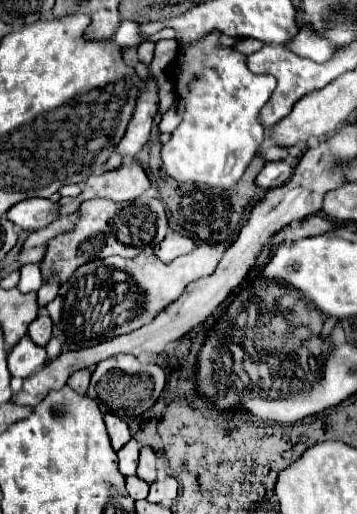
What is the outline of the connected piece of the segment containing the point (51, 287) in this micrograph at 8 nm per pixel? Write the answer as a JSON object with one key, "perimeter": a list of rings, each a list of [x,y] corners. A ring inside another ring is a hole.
{"perimeter":[[[53,277],[53,279],[43,279],[43,285],[41,285],[41,289],[37,291],[37,295],[39,295],[39,305],[45,307],[53,297],[57,297],[59,287],[61,287],[61,285],[57,283],[57,277]]]}

